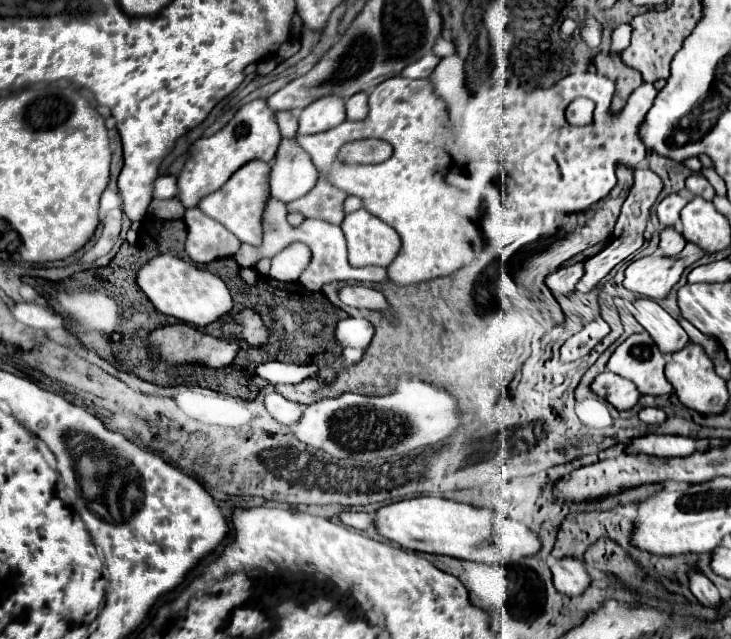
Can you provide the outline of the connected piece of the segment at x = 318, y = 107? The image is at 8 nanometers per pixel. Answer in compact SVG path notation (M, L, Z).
M326 96L310 106L306 106L300 114L300 134L316 134L334 128L346 118L346 108L344 108L344 98L334 98Z

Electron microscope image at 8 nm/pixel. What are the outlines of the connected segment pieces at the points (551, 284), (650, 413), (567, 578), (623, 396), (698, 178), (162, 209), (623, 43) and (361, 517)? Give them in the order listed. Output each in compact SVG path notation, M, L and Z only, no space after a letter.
M570 264L570 266L558 268L552 274L548 274L544 282L546 282L546 286L550 288L550 292L554 296L558 296L558 294L570 294L570 292L574 292L574 286L580 280L582 272L584 272L582 264Z
M642 408L638 412L638 418L646 424L660 424L666 420L666 414L660 408Z
M564 556L560 560L552 560L550 570L554 576L554 586L562 594L576 596L590 584L590 572L582 556Z
M602 372L594 378L592 382L592 390L606 398L612 406L616 406L618 410L630 410L638 400L640 400L640 392L636 388L636 384L632 384L632 380L616 376L612 372Z
M692 174L688 176L686 180L686 190L688 194L692 196L702 196L706 200L712 200L714 198L714 188L710 186L710 182L702 176L702 174Z
M154 200L148 208L150 214L158 216L158 218L164 218L164 220L178 220L184 216L184 206L180 204L180 200Z
M622 24L614 30L612 34L612 44L610 44L610 52L622 52L624 48L628 48L630 44L630 38L632 38L632 26L630 24Z
M346 510L346 512L340 512L338 518L340 518L342 524L346 524L350 528L356 528L356 530L368 530L368 528L372 528L372 514L362 514L362 512Z

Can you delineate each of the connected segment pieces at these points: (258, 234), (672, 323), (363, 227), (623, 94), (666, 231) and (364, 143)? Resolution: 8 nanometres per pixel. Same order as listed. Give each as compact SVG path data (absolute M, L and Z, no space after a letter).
M252 160L248 164L244 164L242 168L238 168L230 180L216 192L204 196L204 200L200 200L198 208L212 216L214 220L222 222L232 234L236 234L242 242L250 244L250 246L260 246L262 244L262 210L266 204L266 196L268 196L268 172L270 172L270 164L262 162L262 160Z
M636 298L632 302L634 318L638 324L654 338L662 352L676 352L688 344L688 334L664 308L660 308L654 300Z
M362 208L346 214L340 228L348 242L352 266L388 266L400 250L398 232Z
M606 52L604 54L598 54L596 60L594 60L594 64L600 68L600 72L604 76L608 76L616 84L612 108L616 112L620 112L622 106L626 104L626 98L630 96L630 92L642 84L640 72L636 72L634 68L628 68L622 62L622 56L620 54L612 54L612 56L606 56Z
M662 228L662 232L660 232L660 252L664 256L678 256L684 246L686 246L686 240L676 228Z
M358 140L350 142L342 148L342 158L348 162L362 162L362 164L376 164L384 162L392 156L392 146L382 140Z

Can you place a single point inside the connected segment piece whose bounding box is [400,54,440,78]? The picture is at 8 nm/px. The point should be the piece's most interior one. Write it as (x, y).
(425, 66)

